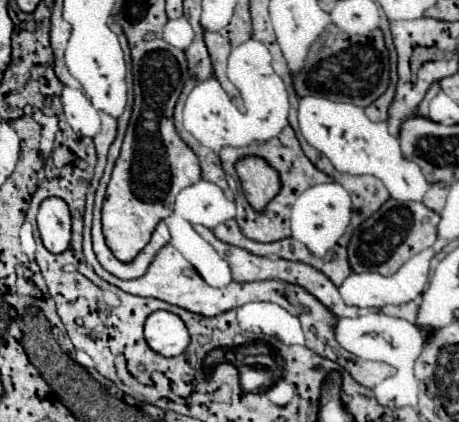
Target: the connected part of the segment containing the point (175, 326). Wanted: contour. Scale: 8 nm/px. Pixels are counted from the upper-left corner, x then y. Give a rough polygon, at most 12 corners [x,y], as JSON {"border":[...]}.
{"border":[[167,310],[145,322],[145,340],[161,356],[189,344],[185,322]]}

